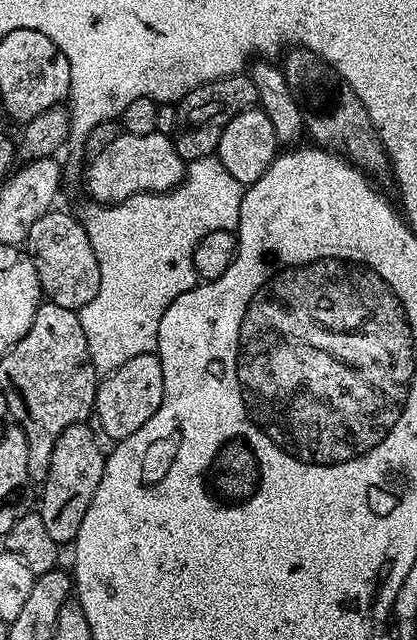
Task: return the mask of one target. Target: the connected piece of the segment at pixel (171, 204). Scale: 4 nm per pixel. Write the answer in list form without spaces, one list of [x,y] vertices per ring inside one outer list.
[[[211,155],[189,162],[182,180],[167,193],[151,193],[148,199],[137,203],[110,203],[105,207],[90,203],[80,213],[92,251],[96,251],[96,263],[100,263],[100,291],[96,291],[92,303],[77,310],[80,327],[84,327],[84,339],[88,339],[88,355],[95,373],[111,373],[116,371],[116,367],[128,363],[128,359],[157,350],[164,311],[168,311],[172,299],[199,284],[200,278],[194,266],[196,243],[212,231],[237,230],[243,192],[244,186],[224,171],[224,163],[220,163],[217,156]]]

